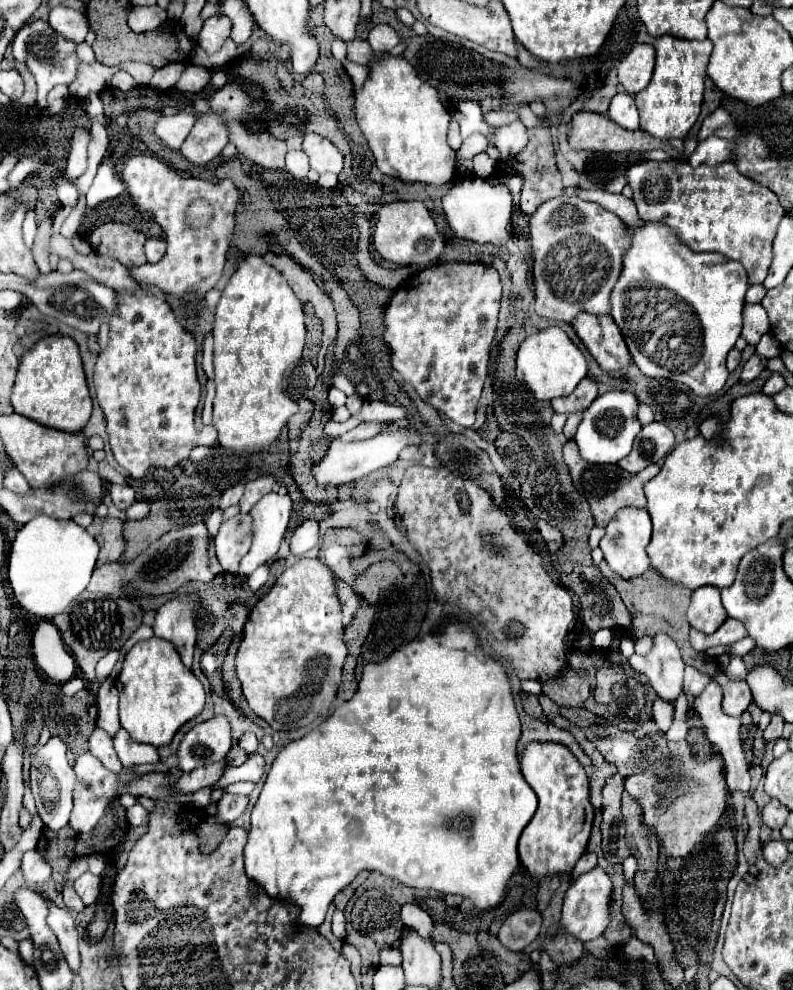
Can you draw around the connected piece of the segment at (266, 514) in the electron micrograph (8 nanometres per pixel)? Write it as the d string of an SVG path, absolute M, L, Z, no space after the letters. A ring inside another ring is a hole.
M268 493L250 511L254 519L254 541L250 551L242 557L238 573L248 577L258 565L270 561L280 541L284 539L284 525L288 525L292 513L292 499L288 493Z

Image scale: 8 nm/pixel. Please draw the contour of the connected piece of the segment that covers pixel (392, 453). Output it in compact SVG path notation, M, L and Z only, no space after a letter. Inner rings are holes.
M408 429L406 433L382 433L376 435L372 439L364 439L364 441L354 441L354 443L342 443L342 441L334 441L326 453L326 457L320 463L312 465L312 477L316 481L318 489L328 489L328 487L340 487L340 485L348 485L354 483L362 477L368 477L370 473L384 469L388 465L392 465L398 459L398 453L406 447L406 445L418 445L420 443L420 433L414 429Z

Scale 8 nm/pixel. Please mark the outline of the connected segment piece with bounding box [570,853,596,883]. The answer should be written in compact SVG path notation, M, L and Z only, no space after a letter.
M584 853L584 855L578 859L578 863L574 865L574 869L572 869L572 877L570 877L570 883L572 883L576 877L580 877L580 873L592 871L594 867L596 867L596 853Z

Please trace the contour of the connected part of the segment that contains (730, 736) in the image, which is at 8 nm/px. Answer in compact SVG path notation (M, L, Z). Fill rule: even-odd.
M710 681L708 687L694 699L694 709L698 711L704 727L706 727L706 737L708 741L722 753L724 757L724 763L726 763L726 781L728 781L728 787L732 791L740 789L740 791L748 791L750 789L750 773L748 773L748 761L746 761L746 755L744 755L744 747L740 743L740 721L738 719L732 719L728 715L722 713L720 709L720 703L722 703L722 689L716 681Z

